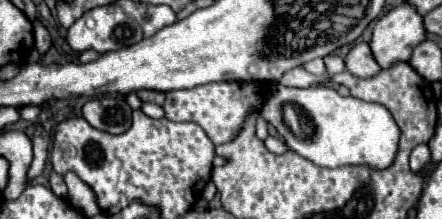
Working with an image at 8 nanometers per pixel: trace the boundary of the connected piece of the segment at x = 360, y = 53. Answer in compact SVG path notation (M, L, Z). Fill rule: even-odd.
M359 42L357 46L353 46L349 50L349 54L345 56L345 70L359 78L371 78L377 72L381 72L381 68L377 66L377 62L371 56L369 44L365 44L365 42Z

